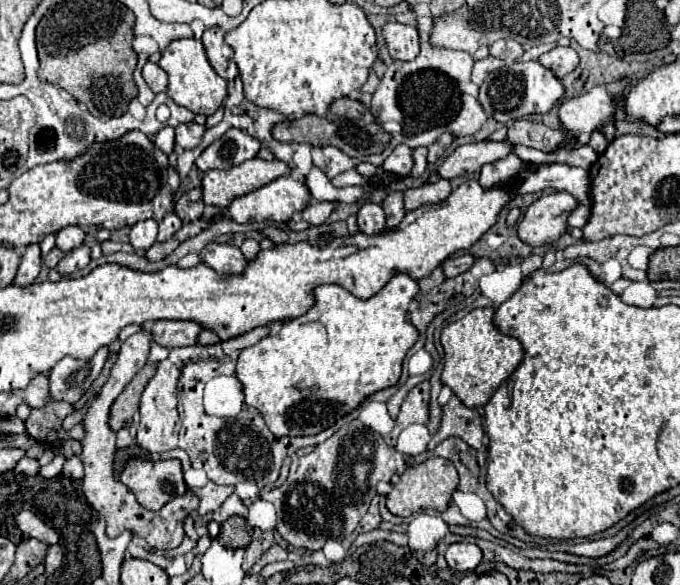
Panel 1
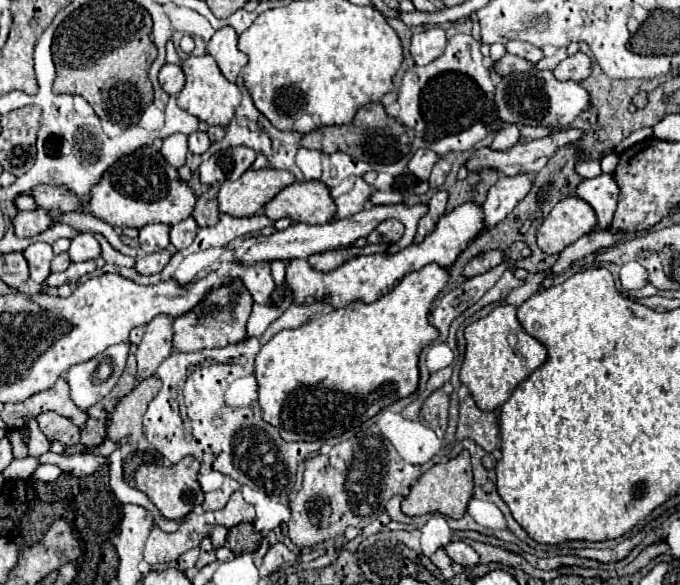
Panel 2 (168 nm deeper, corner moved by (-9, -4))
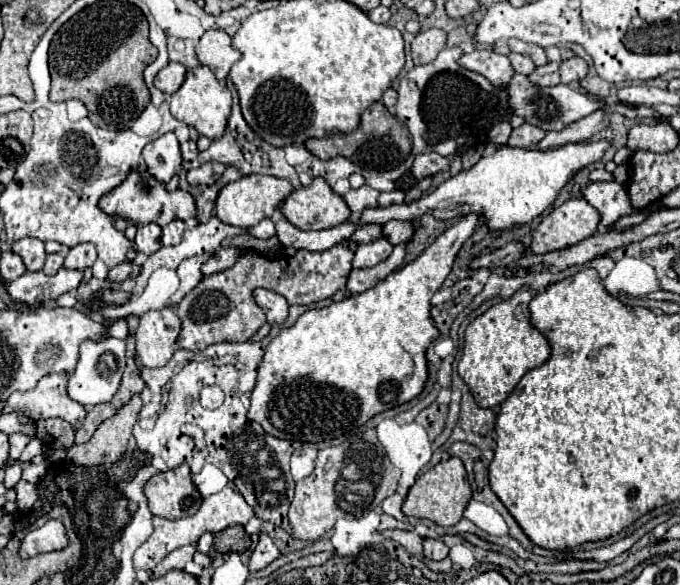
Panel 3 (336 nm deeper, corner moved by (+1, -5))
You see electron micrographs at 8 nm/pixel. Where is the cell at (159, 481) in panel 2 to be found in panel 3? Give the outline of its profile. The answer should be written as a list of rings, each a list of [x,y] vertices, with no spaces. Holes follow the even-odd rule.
[[[188,464],[154,474],[144,484],[144,494],[148,498],[150,512],[168,520],[196,514],[202,502],[202,496],[190,478]]]

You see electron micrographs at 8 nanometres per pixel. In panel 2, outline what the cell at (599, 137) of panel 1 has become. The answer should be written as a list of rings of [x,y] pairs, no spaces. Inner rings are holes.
[[[520,127],[520,143],[530,143],[534,139],[542,139],[542,137],[548,137],[550,135],[550,129],[546,127]]]

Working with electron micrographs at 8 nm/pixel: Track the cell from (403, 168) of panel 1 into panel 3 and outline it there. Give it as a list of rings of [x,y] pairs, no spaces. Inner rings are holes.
[[[428,152],[428,154],[418,154],[414,158],[412,164],[412,174],[416,176],[416,180],[422,180],[424,176],[432,176],[438,174],[442,170],[448,168],[448,160],[436,152]]]

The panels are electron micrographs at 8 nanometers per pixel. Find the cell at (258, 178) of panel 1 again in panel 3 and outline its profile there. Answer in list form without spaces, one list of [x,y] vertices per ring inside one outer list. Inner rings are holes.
[[[248,174],[236,182],[226,184],[218,198],[216,198],[216,216],[230,224],[230,226],[240,226],[240,228],[252,228],[256,226],[262,218],[270,218],[274,210],[280,208],[282,200],[292,192],[292,184],[288,180],[276,178],[276,176],[262,176],[262,174]]]

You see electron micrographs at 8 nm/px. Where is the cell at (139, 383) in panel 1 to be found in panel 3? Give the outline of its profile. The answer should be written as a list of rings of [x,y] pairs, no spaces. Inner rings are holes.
[[[134,394],[112,418],[104,420],[94,436],[86,444],[74,444],[68,450],[68,458],[78,466],[98,466],[116,462],[128,448],[132,426],[142,408],[140,394]]]

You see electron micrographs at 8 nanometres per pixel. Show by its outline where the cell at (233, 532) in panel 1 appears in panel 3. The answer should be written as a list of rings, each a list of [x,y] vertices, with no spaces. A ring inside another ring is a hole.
[[[230,526],[218,534],[214,534],[214,550],[222,554],[230,552],[246,552],[250,548],[250,536],[244,532],[242,526]]]

